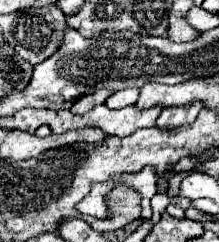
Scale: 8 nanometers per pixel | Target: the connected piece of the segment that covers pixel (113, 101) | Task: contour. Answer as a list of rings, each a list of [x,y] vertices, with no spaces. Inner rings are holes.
[[[127,88],[120,90],[111,95],[105,102],[110,109],[121,109],[123,106],[135,104],[139,98],[139,90],[137,88]]]

